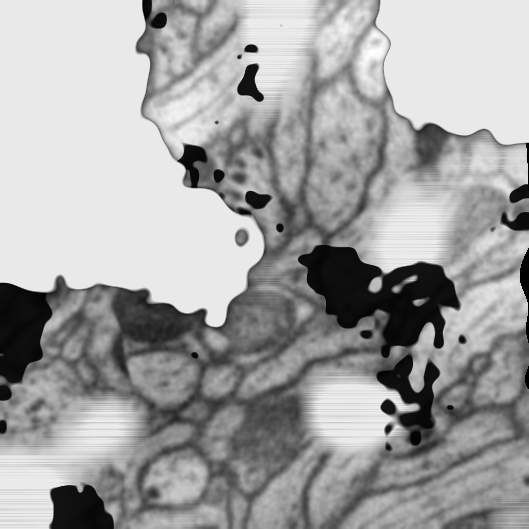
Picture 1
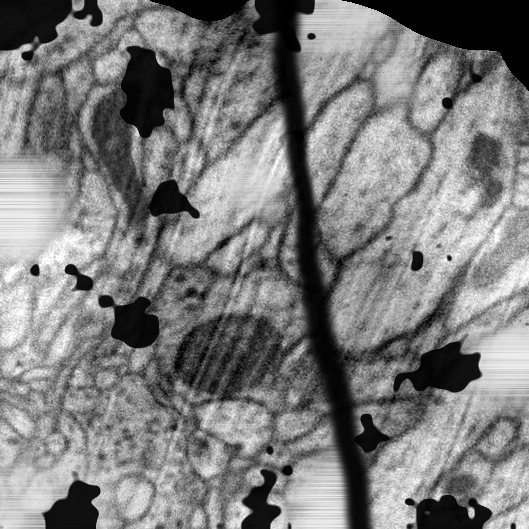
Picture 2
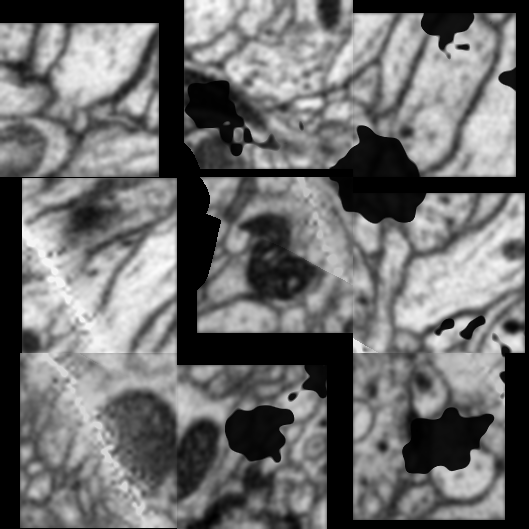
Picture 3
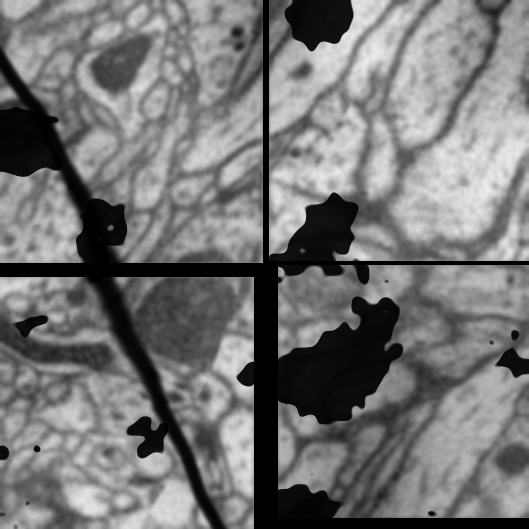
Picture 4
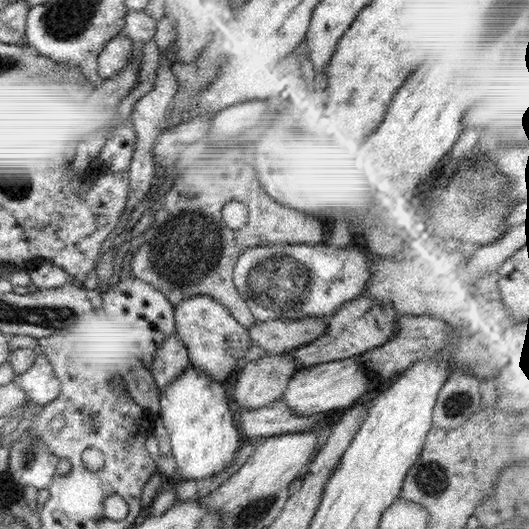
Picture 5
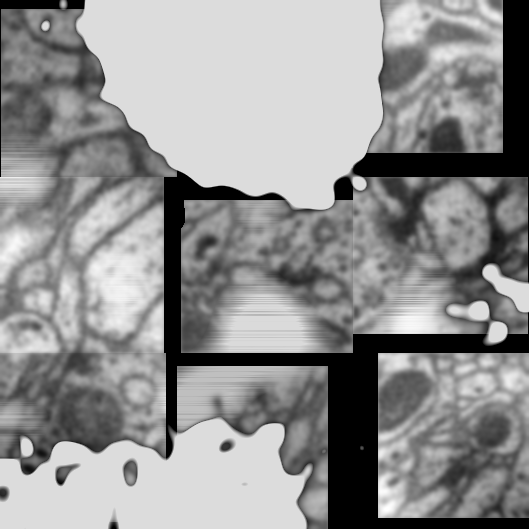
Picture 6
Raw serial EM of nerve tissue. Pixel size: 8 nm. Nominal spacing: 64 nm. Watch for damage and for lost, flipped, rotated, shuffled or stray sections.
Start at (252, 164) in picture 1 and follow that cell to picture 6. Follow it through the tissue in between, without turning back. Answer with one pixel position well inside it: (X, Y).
(20, 347)

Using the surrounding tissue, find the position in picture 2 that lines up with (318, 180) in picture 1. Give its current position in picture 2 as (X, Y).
(334, 206)

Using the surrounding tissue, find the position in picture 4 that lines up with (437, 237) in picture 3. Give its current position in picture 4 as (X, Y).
(221, 81)

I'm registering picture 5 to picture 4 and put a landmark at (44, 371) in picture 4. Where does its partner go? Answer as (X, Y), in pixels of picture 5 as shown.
(10, 333)

